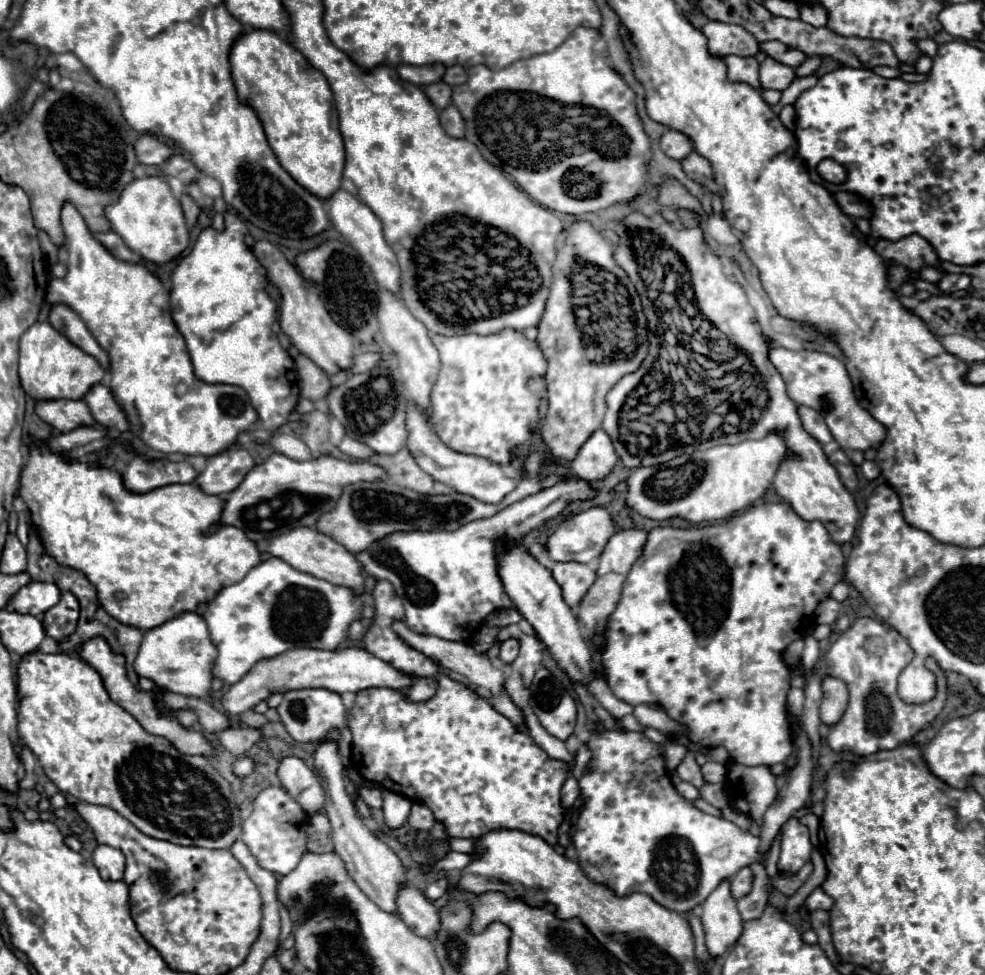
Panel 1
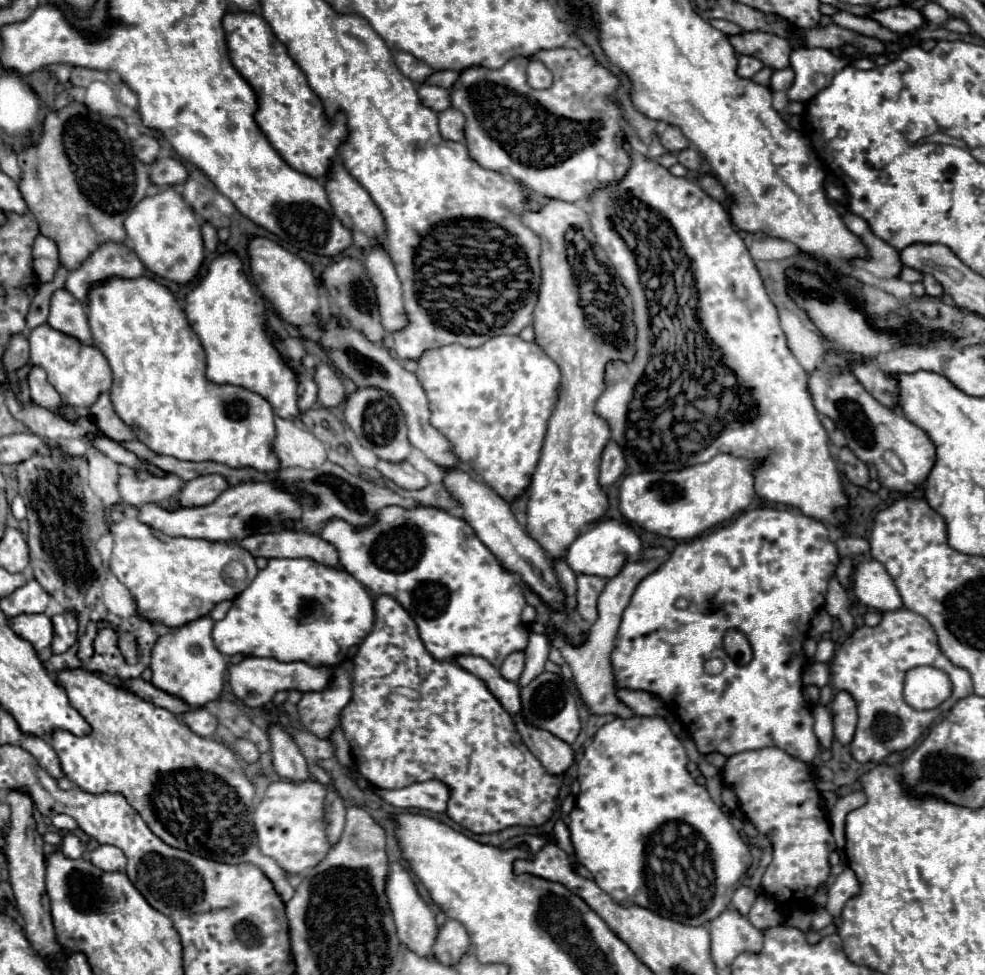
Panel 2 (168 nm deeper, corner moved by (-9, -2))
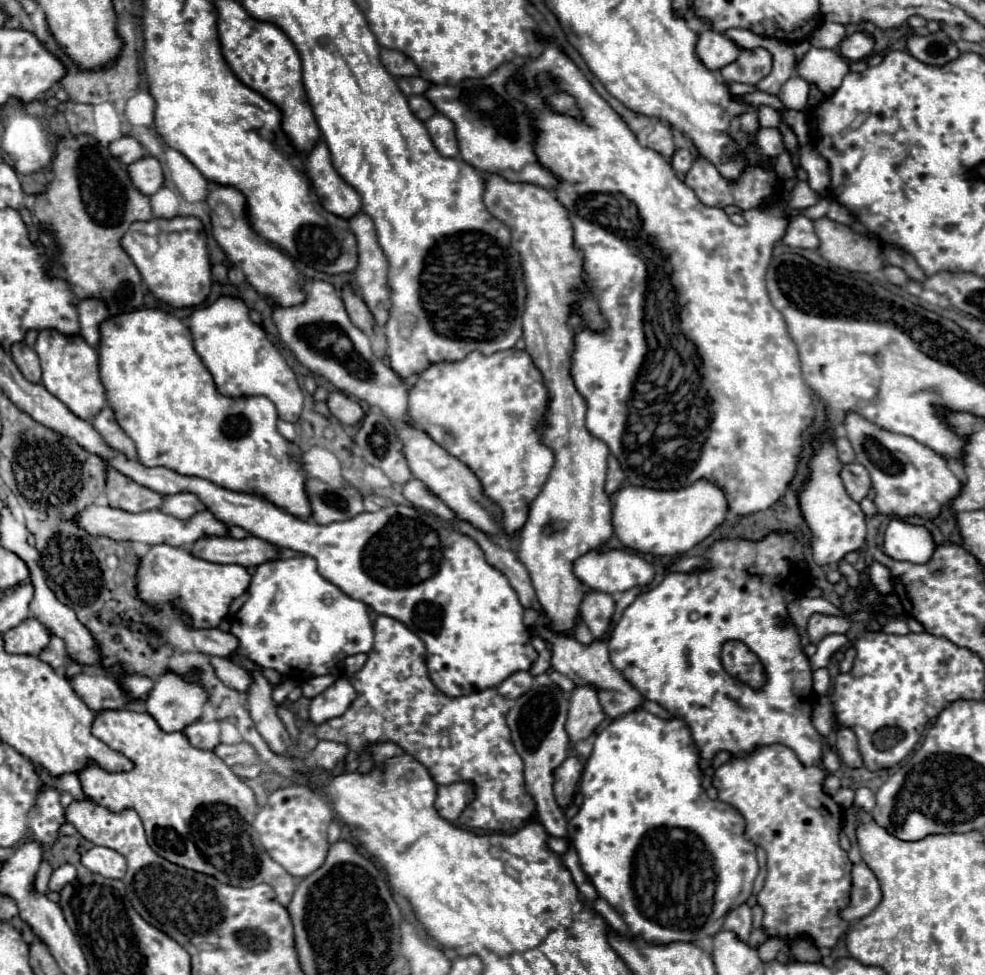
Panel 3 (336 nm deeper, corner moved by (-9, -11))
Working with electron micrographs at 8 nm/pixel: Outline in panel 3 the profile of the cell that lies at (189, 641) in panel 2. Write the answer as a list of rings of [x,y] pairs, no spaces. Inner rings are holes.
[[[173,672],[163,674],[153,686],[145,708],[165,732],[177,732],[201,718],[207,692]]]

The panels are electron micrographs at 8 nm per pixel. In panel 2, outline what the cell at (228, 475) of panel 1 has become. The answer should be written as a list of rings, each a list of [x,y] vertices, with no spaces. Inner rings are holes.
[[[201,475],[193,481],[187,481],[185,487],[181,489],[181,505],[185,507],[201,507],[201,505],[211,505],[225,489],[227,481],[221,475]]]

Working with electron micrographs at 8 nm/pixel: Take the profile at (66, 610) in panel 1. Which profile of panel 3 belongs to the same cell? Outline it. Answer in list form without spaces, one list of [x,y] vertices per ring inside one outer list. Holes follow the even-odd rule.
[[[51,636],[49,646],[45,646],[45,650],[41,650],[39,658],[43,662],[47,662],[53,670],[61,670],[63,664],[65,664],[65,660],[67,660],[67,652],[65,652],[63,640],[57,638],[57,636]]]

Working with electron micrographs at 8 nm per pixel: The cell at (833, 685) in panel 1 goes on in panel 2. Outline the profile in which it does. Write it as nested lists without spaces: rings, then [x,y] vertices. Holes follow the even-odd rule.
[[[839,691],[833,697],[829,707],[833,713],[835,739],[843,745],[849,745],[849,741],[853,739],[853,733],[855,733],[855,725],[857,725],[857,705],[855,705],[853,697],[845,691]]]

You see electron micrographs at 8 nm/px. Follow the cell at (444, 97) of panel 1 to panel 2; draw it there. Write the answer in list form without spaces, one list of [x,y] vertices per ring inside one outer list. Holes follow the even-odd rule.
[[[423,83],[419,87],[419,97],[421,97],[423,105],[431,107],[433,111],[445,111],[445,109],[451,107],[449,89],[443,89],[443,87],[435,87],[435,85]]]

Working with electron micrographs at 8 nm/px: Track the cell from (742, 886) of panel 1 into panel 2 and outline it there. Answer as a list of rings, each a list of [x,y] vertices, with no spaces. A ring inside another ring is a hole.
[[[741,885],[741,887],[735,891],[731,905],[733,905],[733,907],[735,907],[735,909],[741,913],[741,915],[747,915],[755,899],[757,899],[757,893],[755,893],[751,887]]]

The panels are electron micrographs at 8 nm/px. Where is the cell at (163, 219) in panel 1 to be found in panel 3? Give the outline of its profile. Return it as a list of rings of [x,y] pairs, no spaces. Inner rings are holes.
[[[177,216],[171,220],[153,218],[149,222],[135,222],[121,238],[121,246],[135,262],[147,288],[161,302],[173,308],[193,308],[209,296],[213,284],[211,262],[207,254],[205,230],[199,218]]]

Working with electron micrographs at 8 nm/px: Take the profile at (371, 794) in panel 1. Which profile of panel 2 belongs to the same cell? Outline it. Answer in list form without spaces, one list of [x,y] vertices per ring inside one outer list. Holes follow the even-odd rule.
[[[441,781],[413,783],[403,789],[375,789],[375,793],[397,809],[423,809],[433,813],[443,813],[449,799],[449,791]]]

